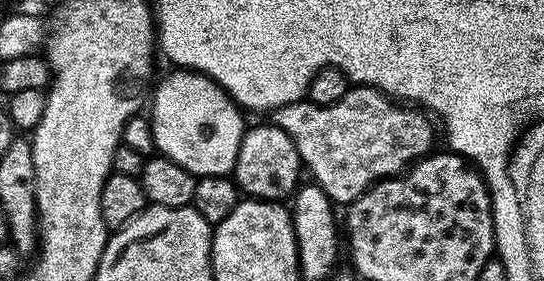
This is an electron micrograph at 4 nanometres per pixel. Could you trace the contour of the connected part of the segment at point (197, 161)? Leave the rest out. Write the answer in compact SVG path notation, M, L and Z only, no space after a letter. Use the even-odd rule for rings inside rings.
M180 67L172 70L161 82L156 82L153 93L153 113L151 120L153 122L153 144L156 152L163 157L170 157L179 167L191 171L193 176L210 177L219 175L228 177L233 172L241 140L247 128L247 122L244 121L242 110L236 101L221 88L217 82L206 77L203 73L194 73L192 69L183 69Z

